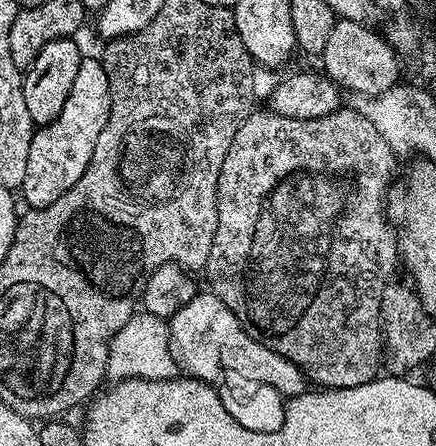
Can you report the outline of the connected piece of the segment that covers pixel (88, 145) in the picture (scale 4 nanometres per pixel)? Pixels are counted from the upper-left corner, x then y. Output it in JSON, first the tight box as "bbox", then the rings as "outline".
{"bbox":[22,56,111,209],"outline":[[[81,56],[78,76],[74,78],[74,87],[70,87],[62,115],[58,115],[54,123],[39,126],[33,132],[22,186],[28,209],[50,207],[54,199],[62,199],[62,195],[82,179],[88,170],[90,155],[94,155],[94,143],[98,143],[98,135],[102,135],[102,127],[106,127],[106,119],[110,119],[111,102],[110,83],[106,79],[103,60]]]}

